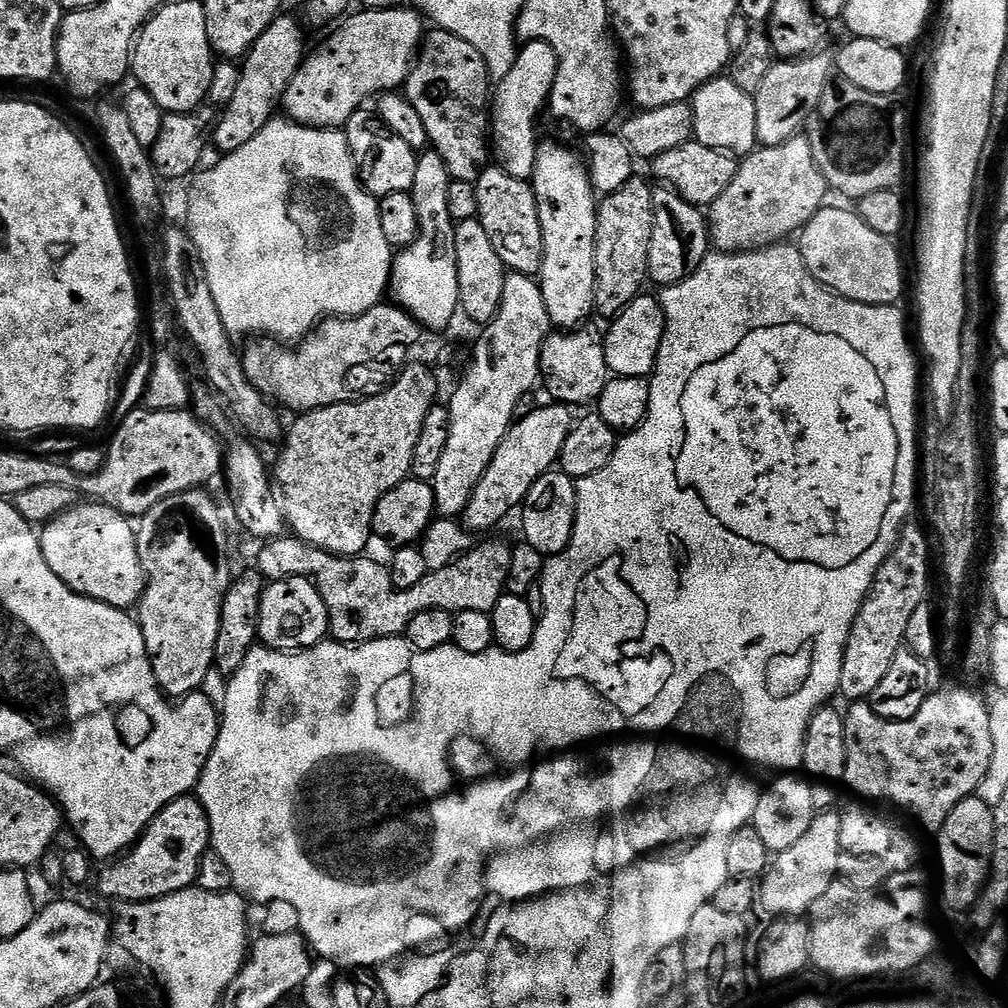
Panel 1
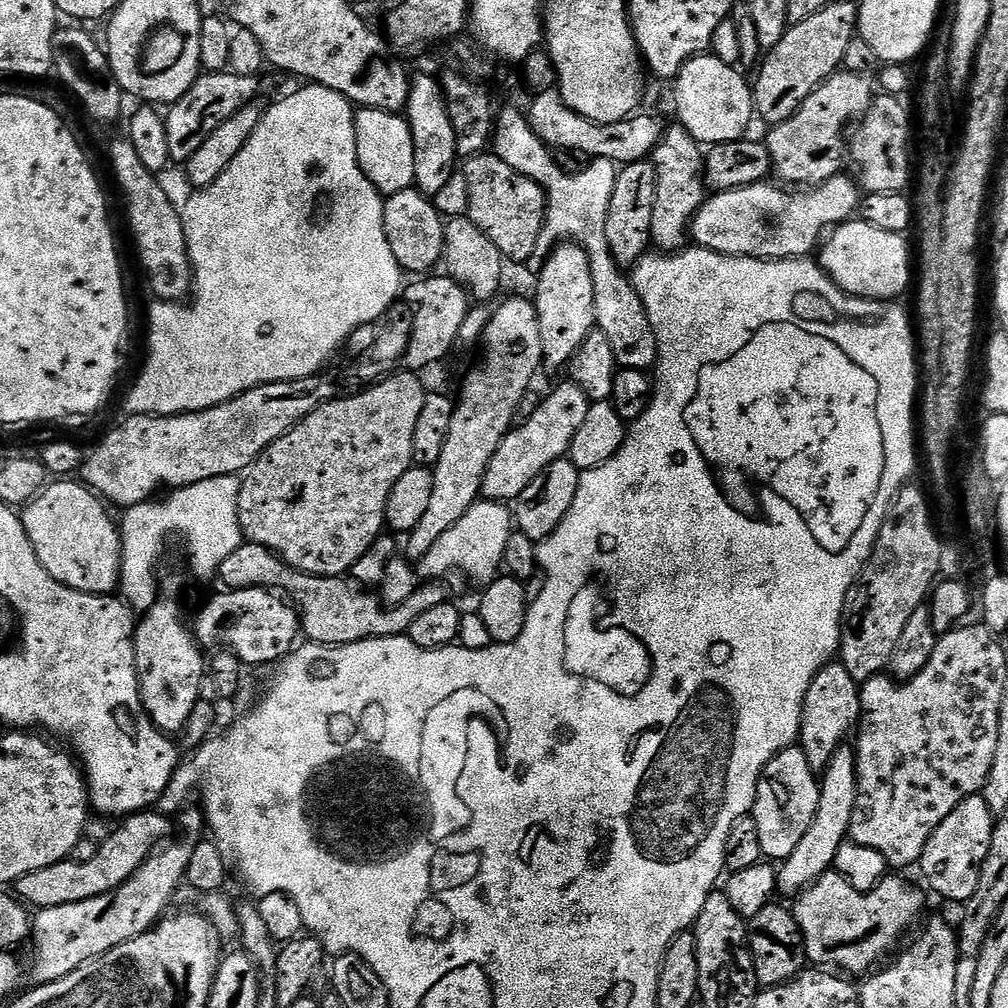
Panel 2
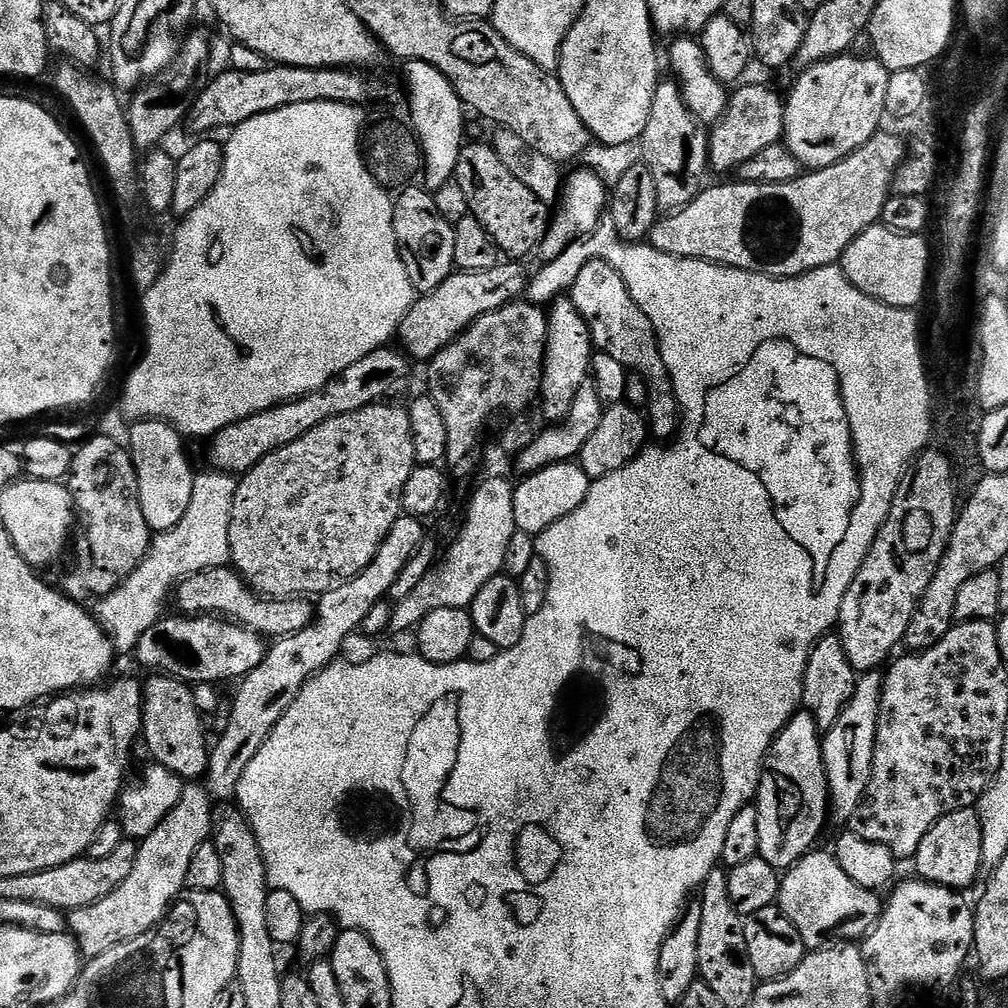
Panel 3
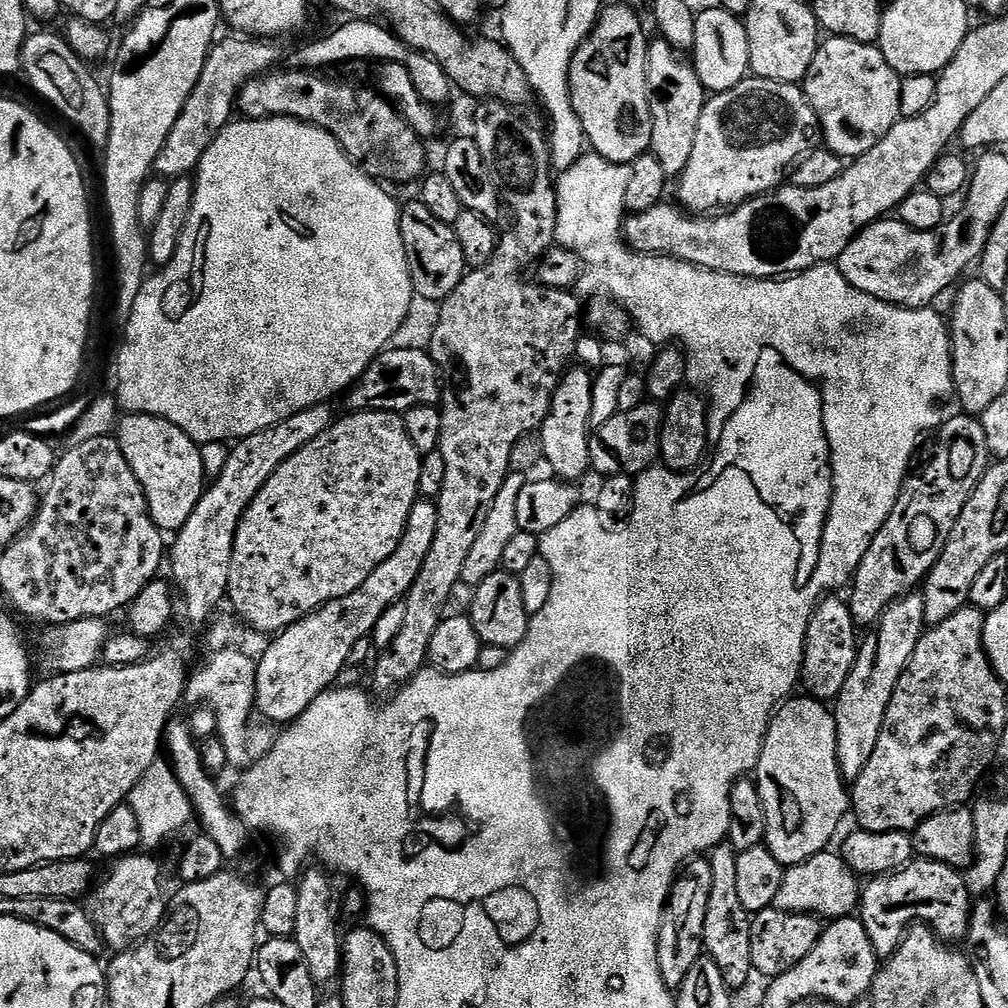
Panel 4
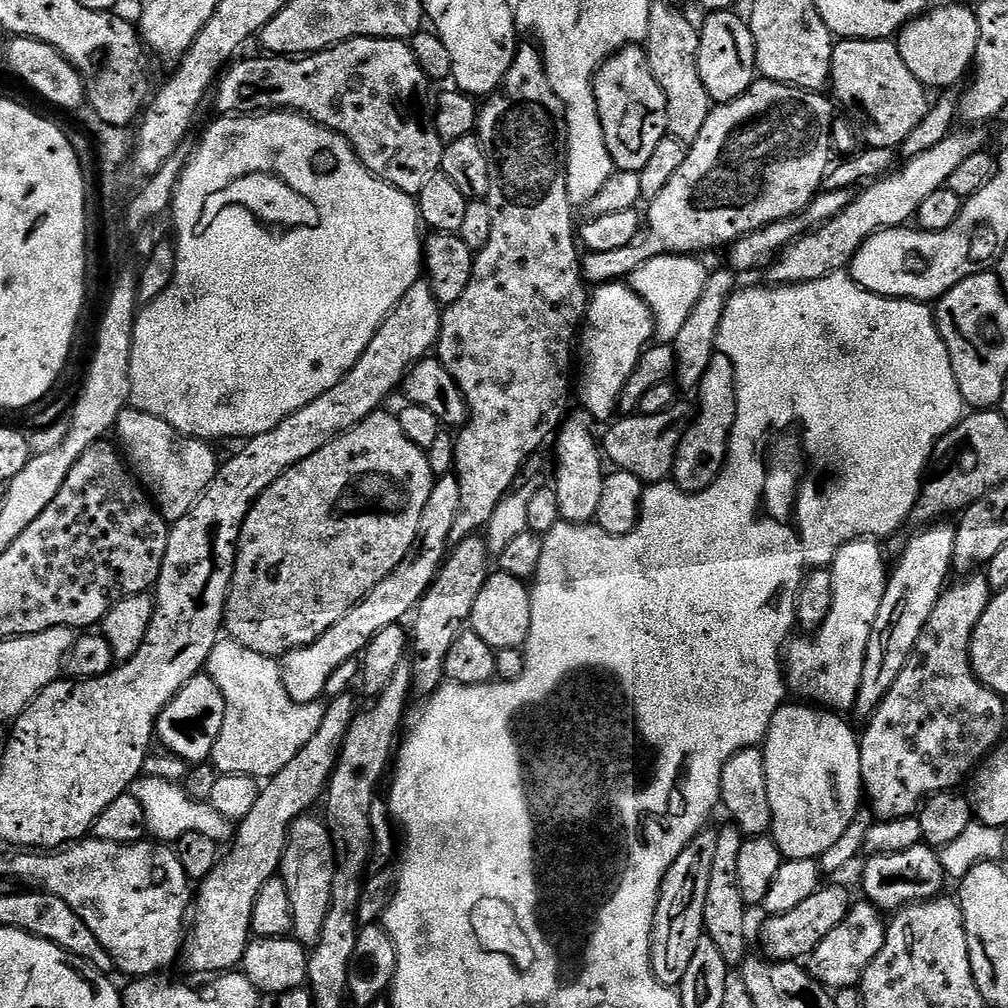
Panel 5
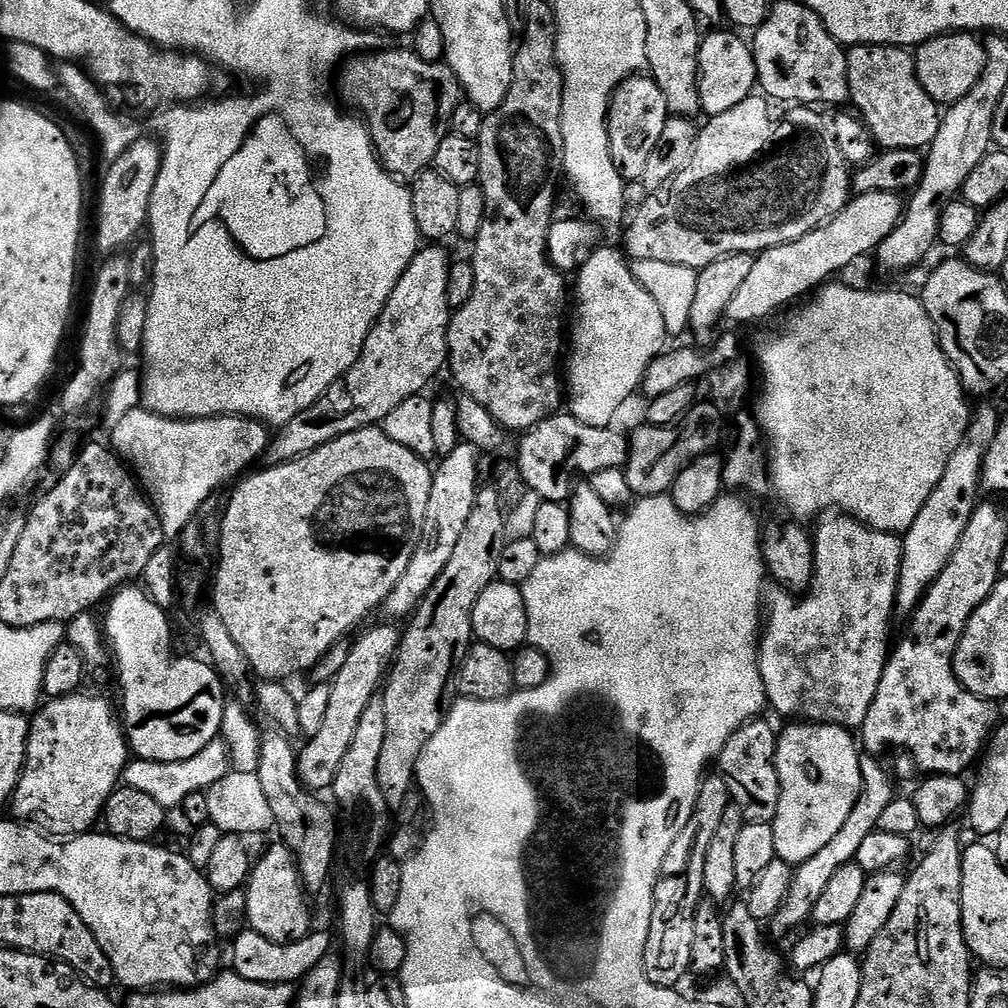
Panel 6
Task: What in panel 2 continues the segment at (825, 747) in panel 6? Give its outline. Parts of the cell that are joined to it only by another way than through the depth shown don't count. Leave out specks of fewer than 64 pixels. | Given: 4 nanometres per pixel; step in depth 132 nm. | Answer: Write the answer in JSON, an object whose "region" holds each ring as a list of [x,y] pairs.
{"region":[[[799,746],[779,752],[765,766],[756,787],[756,802],[750,814],[758,826],[758,838],[769,861],[783,862],[787,856],[794,854],[806,830],[810,830],[810,822],[814,822],[819,801],[820,780],[817,773],[810,770],[806,754]]]}

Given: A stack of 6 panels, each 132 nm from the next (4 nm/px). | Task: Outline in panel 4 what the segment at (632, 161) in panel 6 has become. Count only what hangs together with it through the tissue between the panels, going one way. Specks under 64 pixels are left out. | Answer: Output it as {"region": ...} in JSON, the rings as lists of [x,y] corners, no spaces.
{"region":[[[611,3],[600,13],[599,19],[596,20],[595,26],[592,27],[591,34],[582,42],[582,46],[578,46],[578,50],[574,54],[574,58],[570,64],[570,94],[574,102],[574,112],[578,114],[578,118],[582,122],[584,139],[590,145],[591,151],[599,159],[608,160],[612,164],[631,164],[639,156],[645,155],[652,147],[652,103],[648,97],[648,79],[646,78],[649,43],[650,36],[644,33],[644,24],[640,21],[639,14],[624,4],[612,5]]]}

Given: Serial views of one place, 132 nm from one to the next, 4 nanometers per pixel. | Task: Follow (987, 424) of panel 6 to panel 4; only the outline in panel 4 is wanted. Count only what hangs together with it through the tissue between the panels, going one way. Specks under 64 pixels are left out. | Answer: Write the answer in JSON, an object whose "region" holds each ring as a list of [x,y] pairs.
{"region":[[[909,594],[895,600],[871,625],[868,637],[859,645],[854,670],[842,686],[842,694],[834,702],[836,733],[838,734],[838,766],[845,781],[854,782],[862,774],[874,746],[878,746],[878,734],[882,734],[882,722],[886,718],[886,706],[902,678],[920,637],[926,631],[922,614],[923,595]]]}

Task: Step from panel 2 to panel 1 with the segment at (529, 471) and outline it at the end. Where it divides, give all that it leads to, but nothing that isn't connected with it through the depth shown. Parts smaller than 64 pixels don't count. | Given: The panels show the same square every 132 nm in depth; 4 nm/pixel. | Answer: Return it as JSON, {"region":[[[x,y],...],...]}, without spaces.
{"region":[[[551,403],[526,413],[524,417],[521,415],[502,438],[464,507],[462,523],[465,528],[479,534],[502,523],[512,511],[513,515],[523,505],[530,486],[534,486],[542,473],[559,461],[560,451],[574,423],[574,415],[569,405]]]}

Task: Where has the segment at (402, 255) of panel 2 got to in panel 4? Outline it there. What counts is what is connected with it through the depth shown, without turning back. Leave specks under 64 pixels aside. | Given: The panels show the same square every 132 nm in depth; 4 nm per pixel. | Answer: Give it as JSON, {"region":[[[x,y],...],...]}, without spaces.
{"region":[[[412,198],[401,207],[400,229],[406,246],[408,264],[411,267],[413,293],[434,304],[444,301],[464,279],[467,264],[462,255],[455,227],[439,221],[424,203]]]}

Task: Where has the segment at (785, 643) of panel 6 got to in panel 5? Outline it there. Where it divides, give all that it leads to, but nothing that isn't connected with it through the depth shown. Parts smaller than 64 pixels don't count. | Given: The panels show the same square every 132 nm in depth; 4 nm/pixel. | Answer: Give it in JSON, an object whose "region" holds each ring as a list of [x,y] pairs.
{"region":[[[861,538],[842,545],[830,565],[834,598],[826,618],[815,632],[789,639],[782,656],[787,691],[809,705],[827,708],[837,714],[848,714],[855,709],[862,666],[866,662],[866,646],[870,646],[870,630],[874,630],[874,618],[878,618],[878,610],[882,610],[882,598],[886,594],[890,564],[884,561],[884,552],[876,544],[879,543],[875,539]]]}

